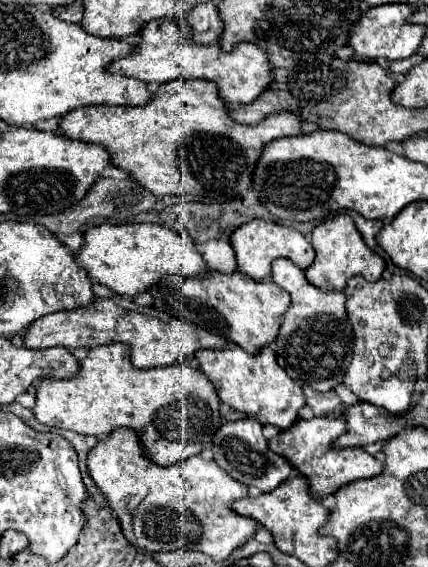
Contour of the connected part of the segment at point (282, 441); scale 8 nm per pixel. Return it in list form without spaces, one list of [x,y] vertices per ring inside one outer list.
[[[340,418],[298,420],[288,430],[280,430],[272,440],[268,440],[268,448],[292,462],[292,466],[296,466],[296,470],[306,476],[310,494],[314,498],[324,498],[328,494],[334,494],[342,484],[360,478],[372,478],[382,472],[382,464],[374,456],[366,454],[362,448],[332,448],[332,440],[344,434],[344,430],[346,422]]]

